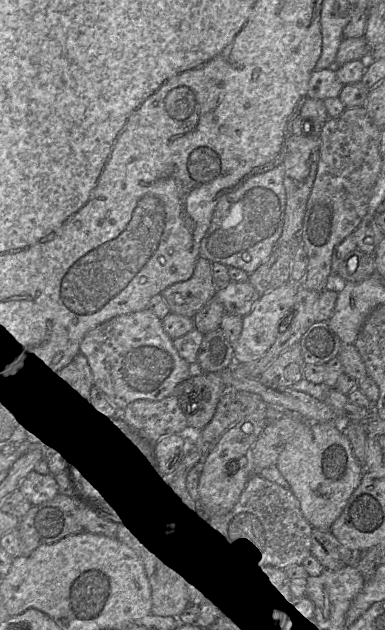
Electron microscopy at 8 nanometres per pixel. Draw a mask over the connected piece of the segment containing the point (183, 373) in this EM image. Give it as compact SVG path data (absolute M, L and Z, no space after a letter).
M145 309L119 315L90 330L80 343L79 354L87 359L94 388L101 391L116 409L123 409L140 399L160 401L172 395L178 384L194 374L194 366L179 355L172 341L164 331L162 321L152 311Z

